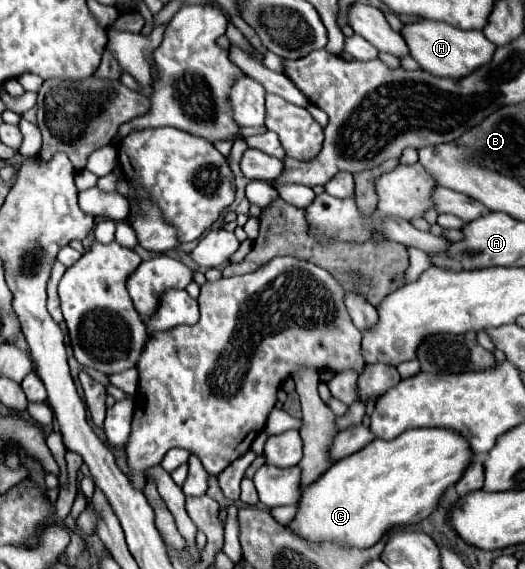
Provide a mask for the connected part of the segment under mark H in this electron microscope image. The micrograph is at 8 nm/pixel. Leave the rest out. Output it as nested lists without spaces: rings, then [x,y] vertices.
[[[418,20],[412,24],[404,24],[400,34],[410,50],[410,56],[418,62],[418,66],[434,76],[466,76],[474,72],[474,68],[486,64],[486,60],[490,60],[490,56],[496,50],[496,46],[490,44],[490,40],[486,40],[482,30],[466,32],[460,28],[450,28],[450,24],[442,24],[438,20]]]

